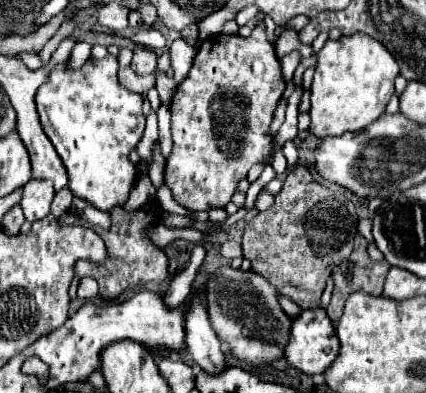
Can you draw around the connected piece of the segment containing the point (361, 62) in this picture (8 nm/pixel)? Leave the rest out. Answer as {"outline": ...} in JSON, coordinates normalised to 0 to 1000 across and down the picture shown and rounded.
{"outline":[[[831,84],[793,104],[770,99],[761,125],[746,135],[746,165],[728,221],[732,267],[723,333],[746,354],[761,354],[854,328],[901,288],[925,242],[925,201],[934,186],[930,150],[911,125],[854,84]]]}

